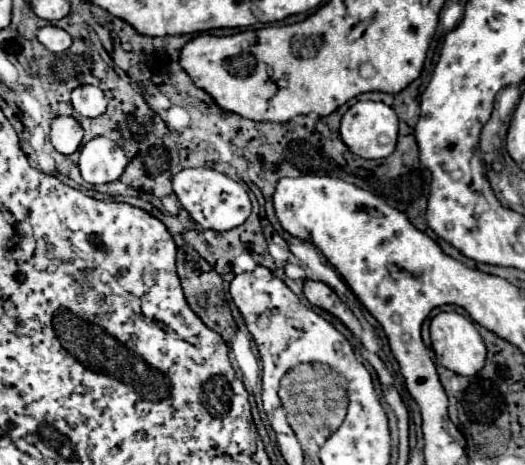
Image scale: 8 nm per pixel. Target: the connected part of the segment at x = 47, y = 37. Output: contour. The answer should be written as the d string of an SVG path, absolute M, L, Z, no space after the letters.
M47 25L47 27L41 27L37 31L37 37L39 41L53 53L61 53L65 49L71 47L73 39L71 35L65 31L65 29L59 29L59 27L53 27L53 25Z

